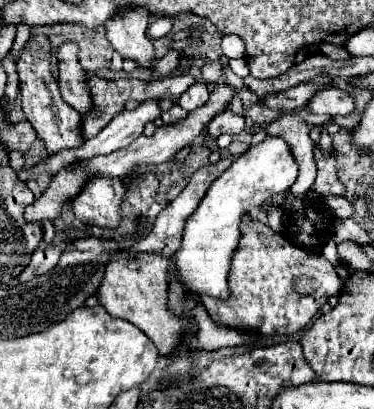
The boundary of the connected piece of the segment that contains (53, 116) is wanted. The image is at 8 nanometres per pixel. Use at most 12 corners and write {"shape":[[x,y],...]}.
{"shape":[[49,40],[17,62],[23,112],[49,154],[77,148],[79,112],[59,94]]}

